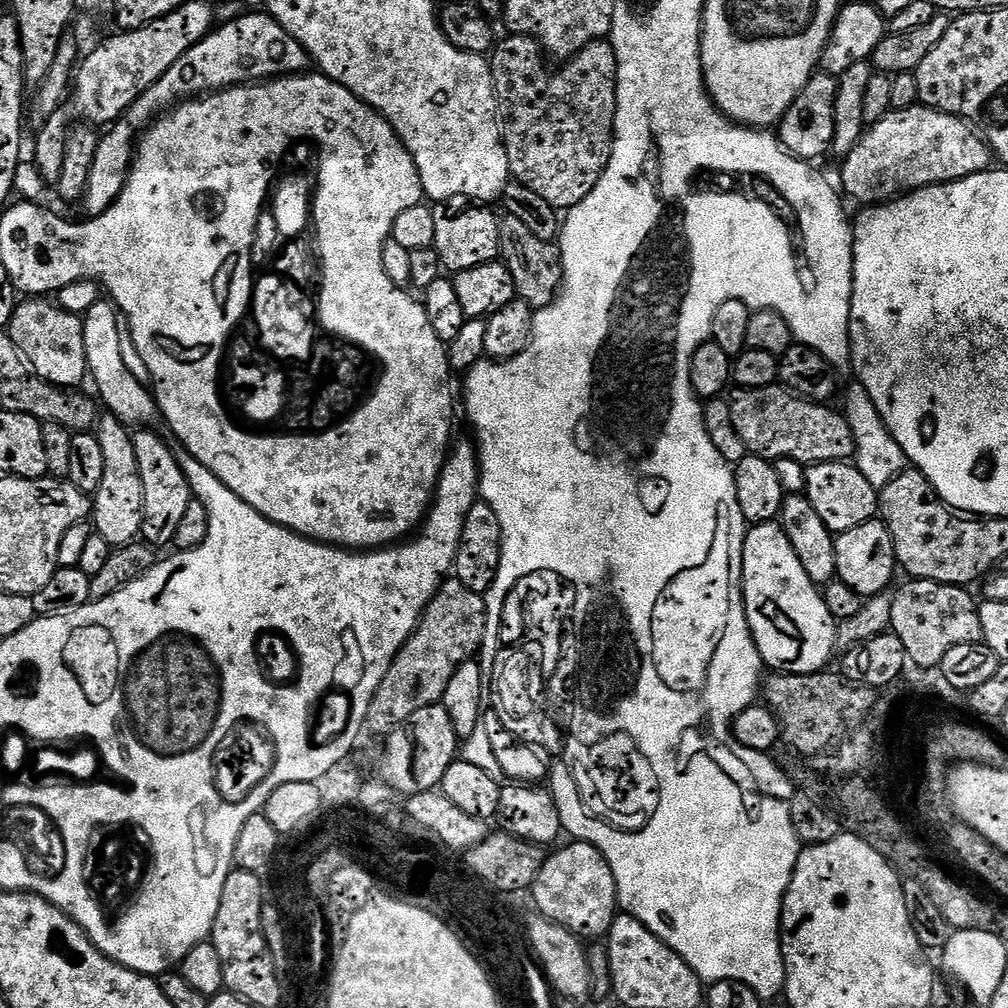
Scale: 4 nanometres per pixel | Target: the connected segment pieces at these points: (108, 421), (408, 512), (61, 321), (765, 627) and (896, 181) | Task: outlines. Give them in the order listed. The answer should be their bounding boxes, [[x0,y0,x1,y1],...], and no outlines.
[[91,414,142,548],[52,74,452,550],[6,298,88,390],[742,523,837,676],[840,106,994,206]]

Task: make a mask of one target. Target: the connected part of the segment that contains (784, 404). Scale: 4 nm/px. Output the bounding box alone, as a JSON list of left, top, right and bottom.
[728,386,856,466]

